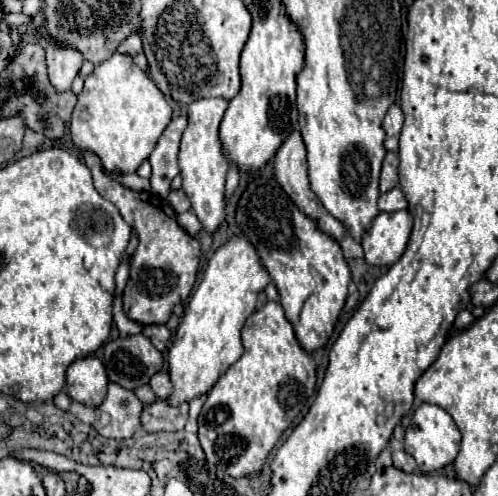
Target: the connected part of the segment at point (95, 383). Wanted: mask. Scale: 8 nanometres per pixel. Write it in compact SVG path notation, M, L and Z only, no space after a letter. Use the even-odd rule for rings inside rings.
M96 356L80 358L72 362L72 366L68 366L66 392L74 402L96 408L104 400L106 386L108 386L106 370Z

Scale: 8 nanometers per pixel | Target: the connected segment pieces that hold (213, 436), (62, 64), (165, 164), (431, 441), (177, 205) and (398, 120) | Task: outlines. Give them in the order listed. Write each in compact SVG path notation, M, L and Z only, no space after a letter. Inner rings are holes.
M268 302L262 310L248 316L242 328L242 346L242 358L218 378L198 414L198 440L206 452L206 460L216 464L232 478L244 478L262 472L268 454L288 430L288 426L306 412L316 388L316 364L312 356L300 348L292 324L286 320L278 302Z
M40 40L46 48L46 64L48 64L48 80L52 82L56 92L66 92L72 86L72 80L78 76L82 66L82 56L78 50L70 50L52 40Z
M180 114L178 118L172 118L172 122L162 132L156 148L152 150L152 154L148 158L148 162L152 164L152 176L150 176L152 192L158 196L166 196L170 192L170 182L180 172L176 156L178 156L180 136L182 136L186 124L188 122L186 122L184 114Z
M420 404L412 414L410 426L406 428L404 450L410 456L414 456L416 464L422 472L434 472L434 470L440 470L454 462L454 458L460 450L460 438L462 438L460 430L446 410L442 410L440 406L434 406L434 404Z
M182 190L170 192L168 202L170 202L170 206L176 210L176 214L182 214L182 212L188 212L188 210L190 210L190 200L188 200L188 196L186 196Z
M392 104L386 114L386 118L384 118L386 148L388 148L388 150L394 150L394 152L396 152L396 144L398 144L398 136L400 136L402 124L404 124L404 114L402 114L400 106Z

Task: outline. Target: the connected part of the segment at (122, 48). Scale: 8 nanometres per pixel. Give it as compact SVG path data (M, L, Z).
M131 34L124 42L121 42L120 46L117 48L117 52L120 53L142 53L143 46L138 34Z

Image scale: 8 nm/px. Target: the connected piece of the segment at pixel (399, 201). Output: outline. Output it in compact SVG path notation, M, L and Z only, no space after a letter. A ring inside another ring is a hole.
M400 186L392 188L388 194L380 194L378 208L380 208L382 212L396 212L396 210L406 210L406 208L408 208L408 202L406 202L406 198L404 198L404 192L400 190Z

